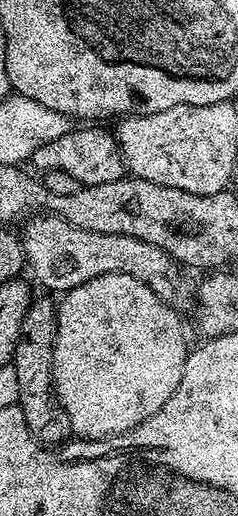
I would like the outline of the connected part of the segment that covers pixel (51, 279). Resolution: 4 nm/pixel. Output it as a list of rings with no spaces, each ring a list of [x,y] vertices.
[[[42,212],[32,215],[24,223],[19,237],[21,247],[25,249],[25,260],[28,269],[33,269],[33,274],[49,290],[64,292],[71,288],[79,288],[79,284],[87,284],[87,280],[95,280],[95,276],[104,274],[126,274],[135,276],[145,285],[146,290],[155,292],[157,301],[166,302],[172,310],[185,312],[195,302],[195,282],[188,278],[186,267],[176,262],[163,248],[155,248],[155,244],[139,240],[136,236],[123,236],[122,234],[104,234],[103,232],[87,232],[87,228],[75,228],[67,220],[63,220],[58,214]]]

